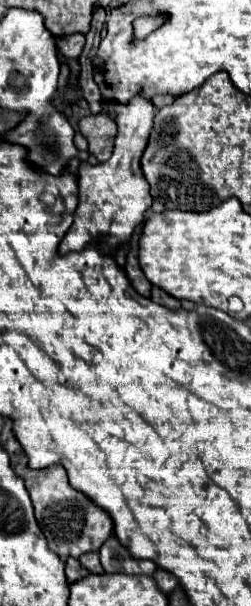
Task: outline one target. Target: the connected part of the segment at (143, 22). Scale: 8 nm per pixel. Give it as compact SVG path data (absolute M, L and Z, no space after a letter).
M139 17L133 21L133 29L135 29L135 37L147 37L153 29L157 29L165 19L163 17Z

